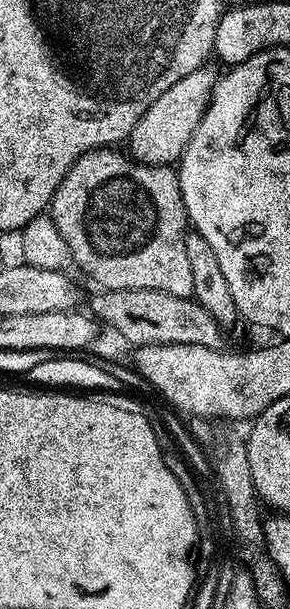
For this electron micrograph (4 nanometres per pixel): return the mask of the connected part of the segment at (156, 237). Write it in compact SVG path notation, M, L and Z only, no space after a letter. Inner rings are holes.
M103 147L83 155L64 175L50 201L48 215L64 243L68 243L73 264L79 265L103 290L151 289L189 297L193 294L193 281L185 251L188 218L177 172L169 165L142 165L118 151L114 147Z

